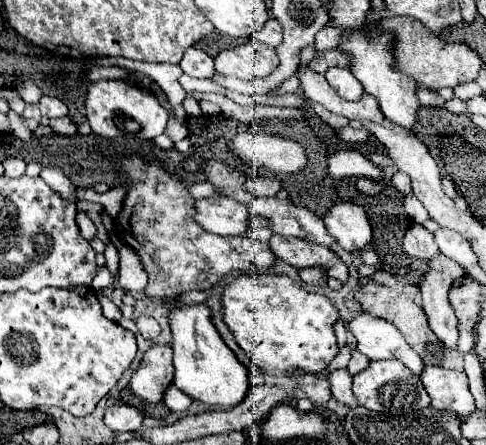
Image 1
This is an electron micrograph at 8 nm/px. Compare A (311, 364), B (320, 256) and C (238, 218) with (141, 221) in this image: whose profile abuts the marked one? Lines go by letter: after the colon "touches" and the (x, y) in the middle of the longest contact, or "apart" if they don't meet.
A: touches (260, 272)
B: touches (272, 250)
C: touches (206, 229)

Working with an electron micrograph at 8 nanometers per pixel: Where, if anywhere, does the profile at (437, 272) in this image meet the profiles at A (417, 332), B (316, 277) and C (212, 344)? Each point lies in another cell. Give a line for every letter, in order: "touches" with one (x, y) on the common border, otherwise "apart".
A: touches (430, 326)
B: apart
C: apart

